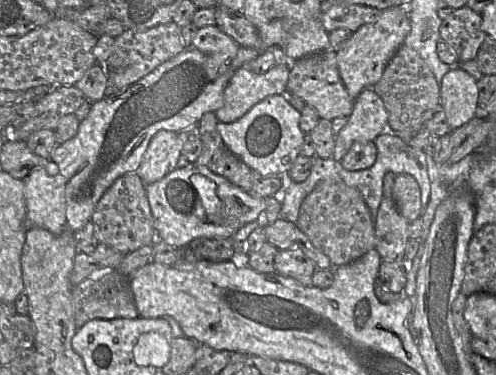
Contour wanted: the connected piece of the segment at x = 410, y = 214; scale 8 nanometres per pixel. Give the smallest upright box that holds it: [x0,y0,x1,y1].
[393,174,423,222]

